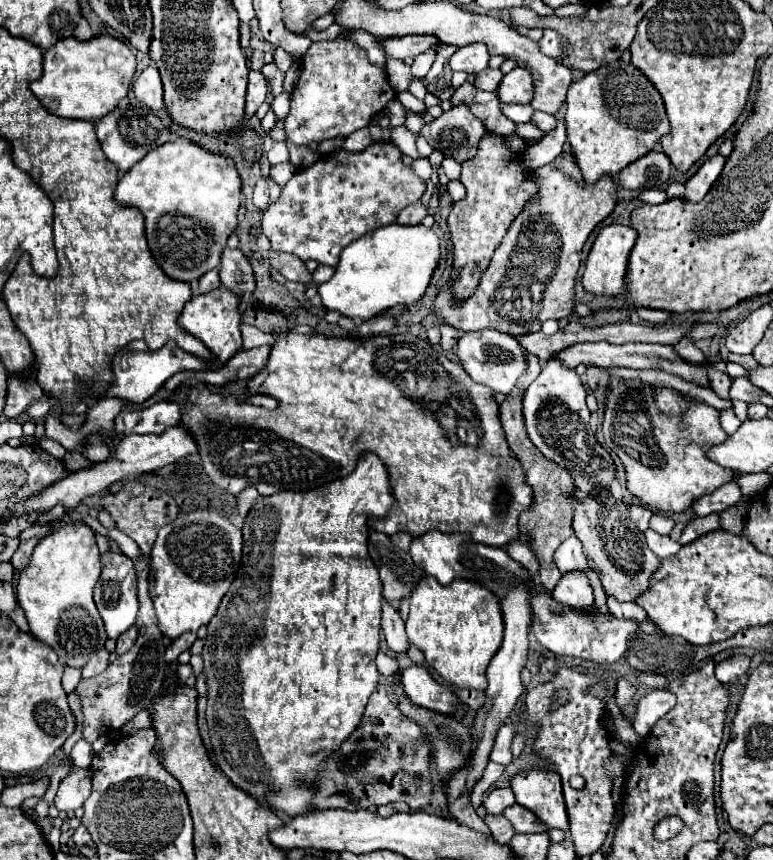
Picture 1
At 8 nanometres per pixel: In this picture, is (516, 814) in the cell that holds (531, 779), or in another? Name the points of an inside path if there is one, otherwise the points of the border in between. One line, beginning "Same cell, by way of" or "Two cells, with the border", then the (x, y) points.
Two cells, with the border (516, 802), (519, 803), (519, 805), (522, 805), (523, 807), (529, 809), (531, 813), (534, 813), (549, 829)

